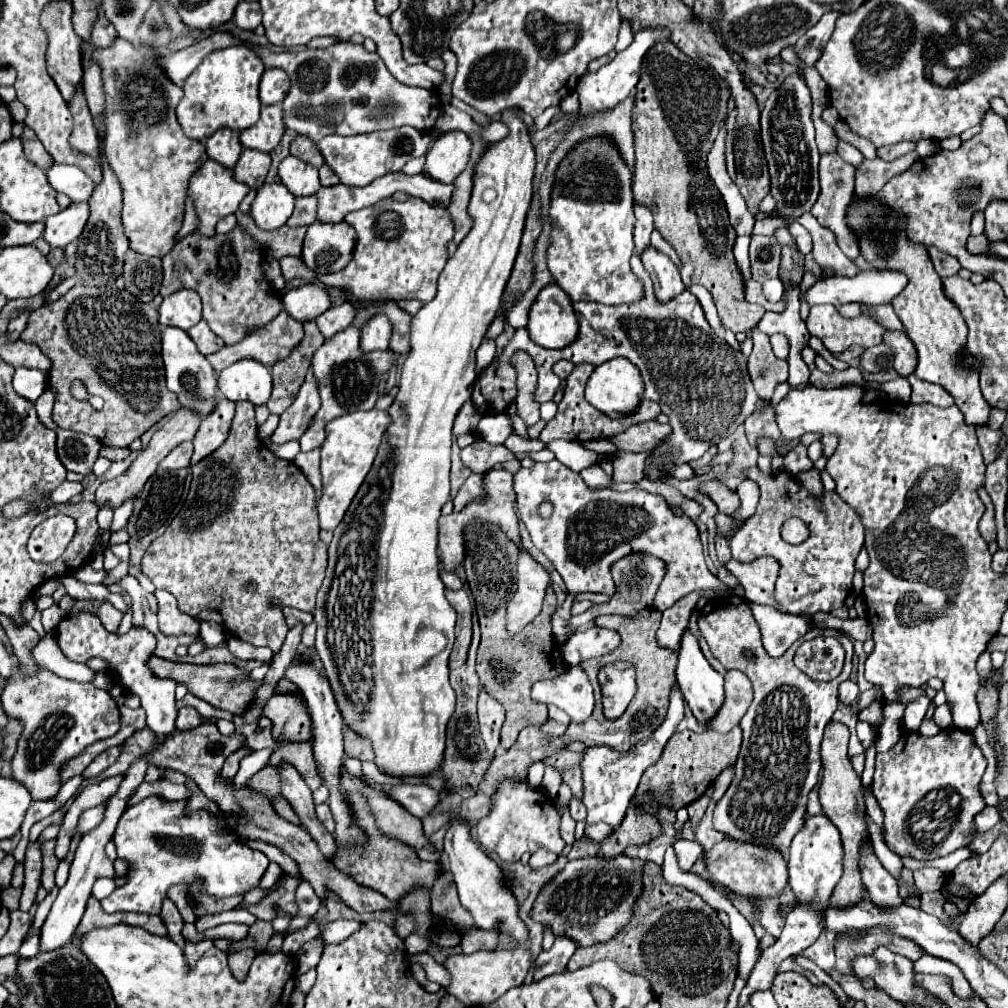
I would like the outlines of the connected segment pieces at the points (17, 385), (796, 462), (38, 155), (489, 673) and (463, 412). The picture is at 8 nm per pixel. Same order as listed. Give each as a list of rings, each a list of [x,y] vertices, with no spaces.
[[[27,367],[15,369],[13,389],[27,401],[37,401],[39,395],[45,391],[45,387],[47,387],[45,373],[39,373],[37,369],[27,369]]]
[[[799,443],[795,449],[789,451],[789,455],[785,455],[785,471],[791,473],[793,477],[799,471],[809,471],[813,467],[813,461],[807,457],[807,445]]]
[[[25,139],[23,141],[23,151],[25,151],[25,157],[33,163],[37,163],[41,169],[47,169],[53,161],[53,157],[43,149],[43,145],[35,139]]]
[[[473,521],[467,525],[465,533],[465,573],[475,597],[475,607],[481,625],[481,645],[477,649],[477,675],[485,691],[495,697],[507,711],[507,719],[501,729],[501,745],[509,749],[523,727],[537,725],[541,727],[547,721],[547,705],[535,703],[531,699],[531,685],[535,681],[552,679],[561,667],[561,649],[552,637],[550,618],[557,606],[556,595],[549,584],[540,614],[523,627],[519,633],[509,633],[505,629],[507,603],[515,593],[515,573],[517,573],[517,555],[519,549],[507,535],[495,525],[483,525]]]
[[[467,401],[463,405],[463,409],[459,409],[457,417],[455,417],[455,425],[453,425],[453,433],[455,435],[463,435],[463,433],[475,432],[481,414],[477,411],[471,401]]]

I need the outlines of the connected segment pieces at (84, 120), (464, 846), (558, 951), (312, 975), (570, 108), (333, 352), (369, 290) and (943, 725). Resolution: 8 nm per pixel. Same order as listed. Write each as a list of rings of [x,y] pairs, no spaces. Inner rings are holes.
[[[79,85],[75,97],[71,99],[69,103],[69,111],[73,113],[73,119],[75,119],[75,129],[71,133],[71,145],[75,149],[79,149],[81,153],[85,155],[91,155],[99,161],[101,157],[101,151],[99,151],[99,139],[97,139],[97,129],[93,125],[93,117],[91,117],[91,111],[87,107],[87,101],[85,101],[85,95],[83,95],[83,87]]]
[[[453,817],[451,825],[447,827],[443,851],[449,859],[449,871],[453,875],[453,883],[457,885],[461,905],[471,911],[475,925],[479,929],[493,929],[497,923],[503,923],[499,931],[509,931],[511,937],[517,941],[527,939],[527,927],[517,917],[517,901],[511,889],[507,889],[507,883],[503,881],[503,871],[499,865],[487,857],[487,853],[481,849],[481,845],[473,839],[467,821],[463,817]]]
[[[557,937],[553,949],[539,953],[539,957],[535,961],[533,981],[539,981],[539,979],[543,979],[547,975],[553,975],[553,973],[563,973],[575,949],[577,949],[577,943],[573,939]]]
[[[310,969],[308,972],[297,978],[297,988],[307,994],[311,990],[311,987],[313,987],[316,976],[316,969]]]
[[[575,92],[571,93],[560,102],[559,106],[565,113],[578,112],[579,111],[578,94]]]
[[[347,327],[339,331],[335,337],[325,339],[321,349],[313,355],[313,371],[319,383],[321,393],[321,409],[315,415],[315,425],[311,429],[311,439],[315,439],[311,449],[317,449],[325,441],[325,425],[333,421],[335,417],[341,417],[351,411],[359,409],[373,409],[375,401],[379,397],[379,383],[385,373],[395,363],[395,353],[391,349],[387,351],[375,351],[375,353],[363,353],[359,347],[359,329]]]
[[[411,197],[403,203],[383,199],[367,209],[347,213],[345,221],[355,227],[356,245],[351,263],[333,275],[319,275],[317,283],[347,287],[357,299],[419,299],[431,301],[437,291],[437,277],[447,261],[447,243],[453,239],[453,221],[447,209],[431,207]]]
[[[947,705],[937,707],[935,713],[933,713],[933,721],[939,725],[939,729],[951,729],[953,727],[953,719],[951,719],[949,707]]]

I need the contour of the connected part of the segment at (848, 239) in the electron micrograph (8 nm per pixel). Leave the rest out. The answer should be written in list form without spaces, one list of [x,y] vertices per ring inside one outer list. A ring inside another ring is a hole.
[[[825,153],[825,155],[821,155],[821,161],[819,161],[819,181],[821,181],[821,193],[819,193],[819,199],[815,201],[815,205],[811,207],[811,215],[819,221],[819,225],[823,225],[825,229],[829,229],[835,235],[839,249],[849,259],[855,259],[859,255],[859,239],[855,237],[855,233],[851,233],[851,229],[847,229],[847,223],[845,223],[847,205],[851,203],[851,197],[853,197],[855,167],[845,163],[837,153]]]

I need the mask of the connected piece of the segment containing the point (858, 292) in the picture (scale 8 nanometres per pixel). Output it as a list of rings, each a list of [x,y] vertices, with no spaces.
[[[867,269],[857,273],[855,277],[845,277],[845,275],[835,275],[831,279],[817,281],[807,293],[805,301],[809,305],[819,305],[819,303],[831,303],[835,307],[841,307],[845,303],[859,303],[865,307],[879,307],[879,305],[889,305],[893,297],[897,297],[905,287],[909,279],[893,269]]]

